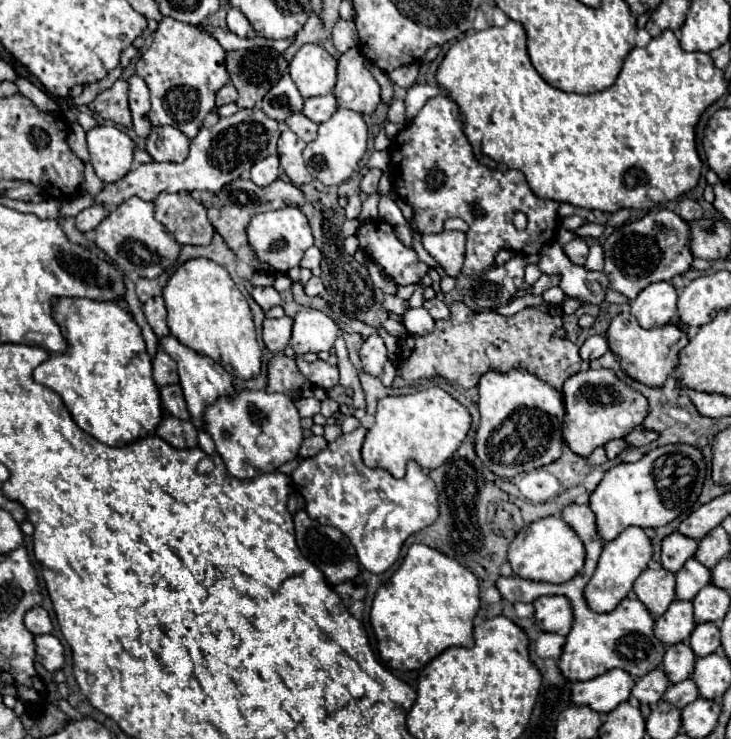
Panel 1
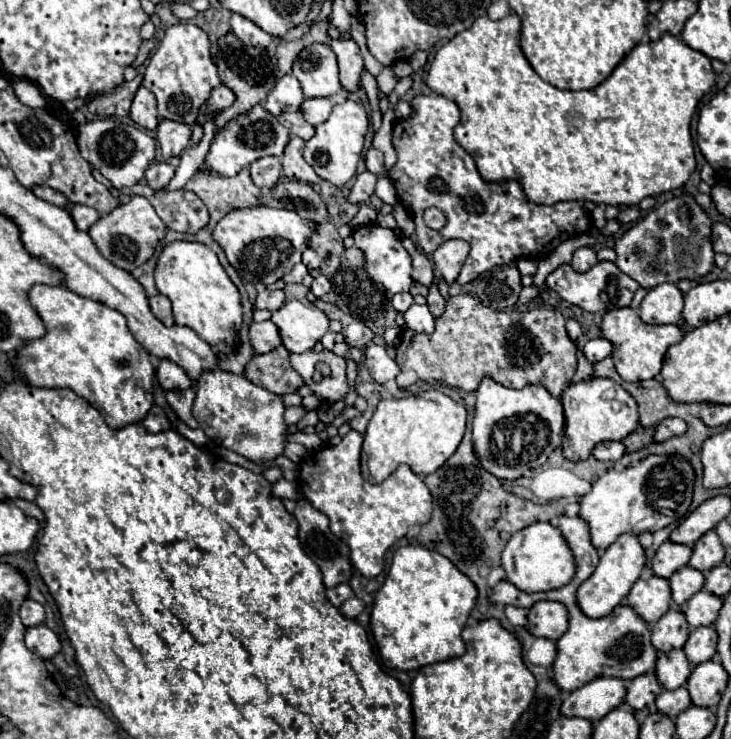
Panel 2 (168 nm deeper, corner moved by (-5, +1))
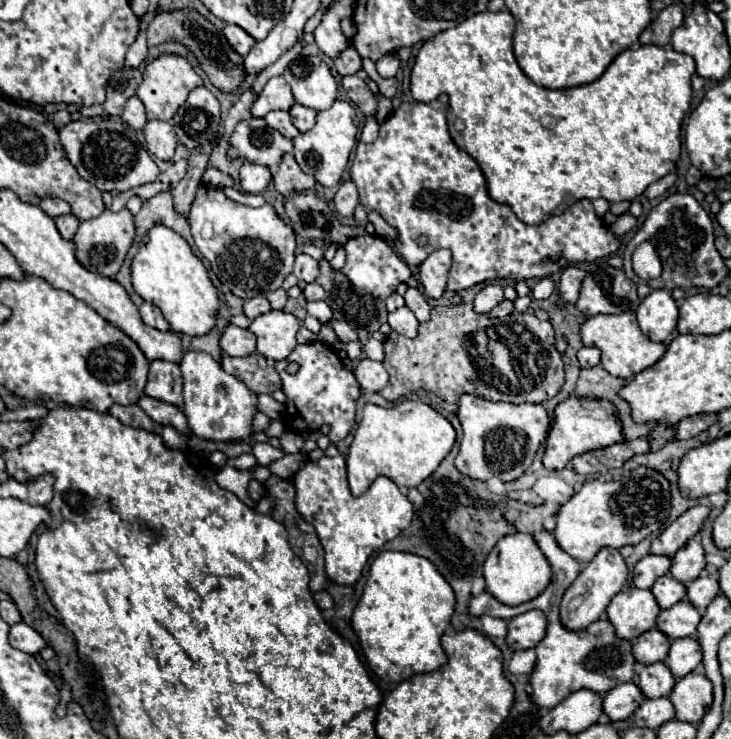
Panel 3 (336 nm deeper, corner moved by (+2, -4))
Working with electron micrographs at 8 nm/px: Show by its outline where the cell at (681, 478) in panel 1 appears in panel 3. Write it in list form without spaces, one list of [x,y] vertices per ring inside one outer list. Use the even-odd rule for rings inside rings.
[[[638,467],[634,471],[630,471],[628,475],[624,475],[622,479],[616,481],[590,481],[584,483],[580,491],[576,491],[570,501],[566,501],[558,515],[556,515],[556,529],[552,531],[556,537],[556,543],[570,555],[574,557],[578,563],[588,563],[594,559],[594,555],[602,549],[602,547],[614,547],[620,549],[624,545],[636,545],[642,539],[646,539],[648,535],[652,535],[654,531],[658,531],[664,521],[668,519],[668,511],[670,511],[670,485],[668,481],[658,473],[652,471],[650,467]]]

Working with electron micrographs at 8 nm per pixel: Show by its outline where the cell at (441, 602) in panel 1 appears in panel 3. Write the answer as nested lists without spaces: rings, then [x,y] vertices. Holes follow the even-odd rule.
[[[382,551],[370,565],[364,593],[352,613],[352,629],[358,635],[362,653],[372,673],[388,683],[400,683],[404,679],[410,679],[412,675],[430,673],[442,667],[448,657],[440,645],[440,637],[450,623],[454,605],[456,599],[452,595],[452,587],[428,559],[402,551]]]

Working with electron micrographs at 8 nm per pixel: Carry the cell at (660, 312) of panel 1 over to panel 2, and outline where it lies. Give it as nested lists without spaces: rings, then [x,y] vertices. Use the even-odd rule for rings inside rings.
[[[659,284],[647,292],[641,302],[641,320],[645,324],[677,324],[683,310],[683,294],[675,284]]]

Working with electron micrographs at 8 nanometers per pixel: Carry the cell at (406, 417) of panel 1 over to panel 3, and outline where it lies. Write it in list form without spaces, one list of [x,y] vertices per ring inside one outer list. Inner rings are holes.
[[[404,401],[390,409],[368,403],[346,455],[348,485],[352,495],[360,497],[380,475],[392,479],[398,487],[418,487],[448,455],[454,441],[456,433],[450,421],[426,403]]]

